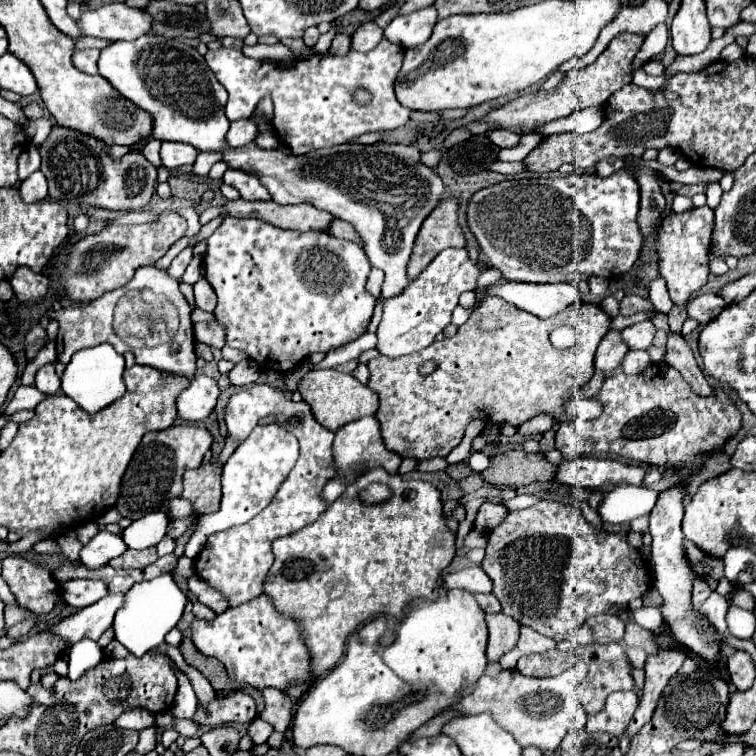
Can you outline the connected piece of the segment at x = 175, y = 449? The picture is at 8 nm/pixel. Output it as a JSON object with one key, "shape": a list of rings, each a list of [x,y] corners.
{"shape":[[[195,424],[171,426],[161,432],[147,432],[125,470],[121,492],[113,508],[117,508],[121,516],[131,520],[139,520],[149,512],[165,510],[167,500],[179,496],[183,490],[183,472],[187,468],[197,468],[203,462],[205,454],[211,448],[211,442],[211,434]]]}

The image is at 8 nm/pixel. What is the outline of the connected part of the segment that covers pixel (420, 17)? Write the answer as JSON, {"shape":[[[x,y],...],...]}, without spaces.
{"shape":[[[433,6],[421,8],[409,16],[397,16],[387,28],[385,38],[401,48],[411,48],[423,44],[437,22],[437,10]]]}

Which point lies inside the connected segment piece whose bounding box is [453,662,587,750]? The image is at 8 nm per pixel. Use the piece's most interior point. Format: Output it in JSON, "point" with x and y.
{"point":[538,711]}

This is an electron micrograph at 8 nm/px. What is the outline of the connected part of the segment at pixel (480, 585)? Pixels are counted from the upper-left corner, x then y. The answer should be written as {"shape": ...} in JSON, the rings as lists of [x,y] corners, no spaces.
{"shape":[[[471,566],[463,568],[455,574],[445,576],[445,586],[447,588],[461,588],[467,592],[491,592],[491,578],[485,574],[481,566]]]}

